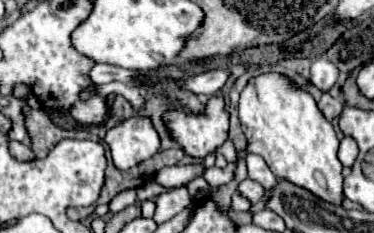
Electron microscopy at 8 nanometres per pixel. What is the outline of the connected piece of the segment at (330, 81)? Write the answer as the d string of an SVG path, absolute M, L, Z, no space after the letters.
M326 57L314 59L310 81L312 81L320 91L330 91L332 85L336 83L336 79L338 79L338 67L336 67L332 61L328 61Z

